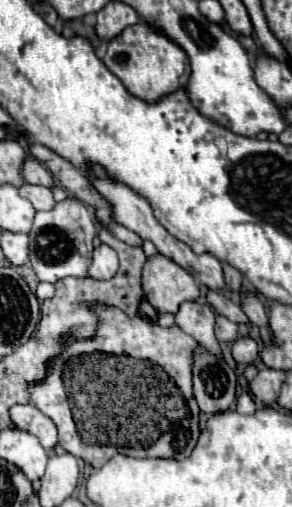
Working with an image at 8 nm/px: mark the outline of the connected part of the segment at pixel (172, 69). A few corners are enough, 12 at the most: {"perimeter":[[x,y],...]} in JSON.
{"perimeter":[[144,21],[102,61],[148,103],[186,87],[184,49]]}

